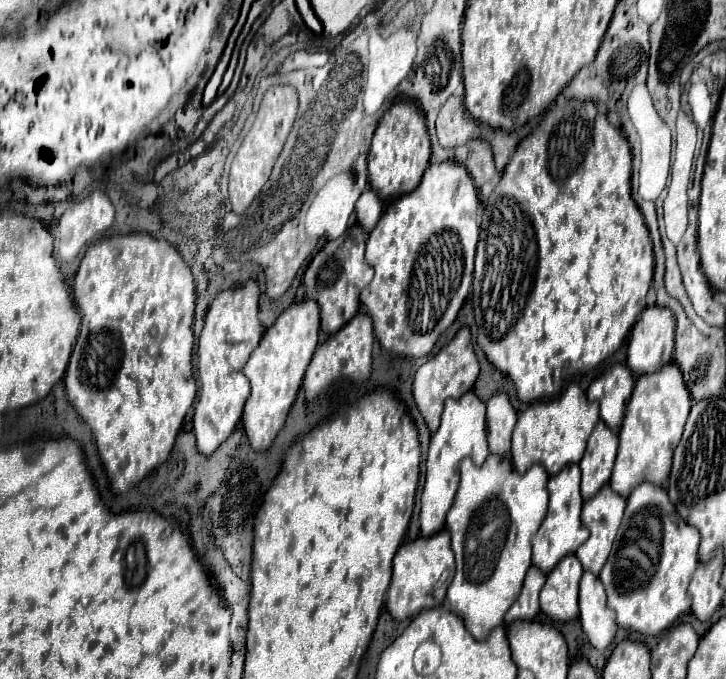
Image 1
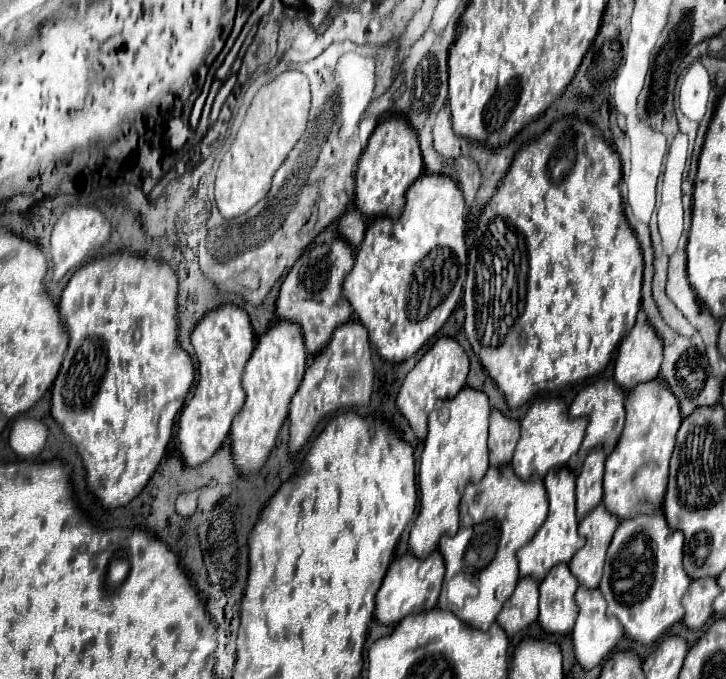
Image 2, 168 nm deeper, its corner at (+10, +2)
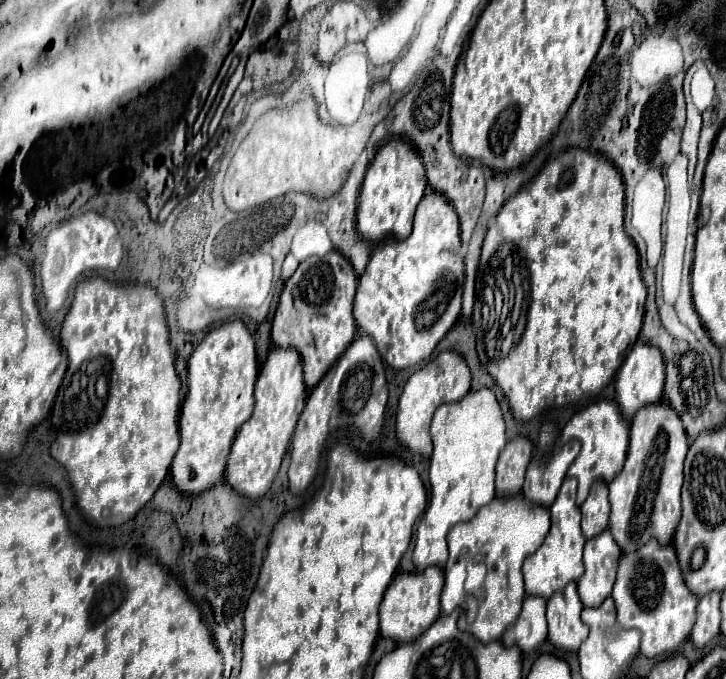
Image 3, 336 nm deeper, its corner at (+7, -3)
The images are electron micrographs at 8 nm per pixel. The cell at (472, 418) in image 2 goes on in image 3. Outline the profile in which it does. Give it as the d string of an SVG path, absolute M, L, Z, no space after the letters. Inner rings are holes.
M490 389L470 391L458 403L444 403L434 413L432 421L434 453L430 457L430 485L432 497L424 511L418 531L412 561L416 571L424 571L430 565L444 569L448 561L446 535L456 523L470 521L480 507L488 505L494 495L494 469L498 457L506 445L506 423L500 411L500 403Z

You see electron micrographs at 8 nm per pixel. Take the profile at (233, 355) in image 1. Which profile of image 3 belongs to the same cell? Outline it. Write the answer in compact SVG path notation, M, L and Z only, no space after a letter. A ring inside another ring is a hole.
M240 319L228 321L216 329L212 329L202 343L194 349L190 361L188 361L188 391L184 395L182 411L180 411L180 449L172 461L172 483L180 493L186 493L190 497L212 489L216 483L224 477L226 459L232 447L232 441L240 429L240 425L252 415L254 409L254 383L258 377L258 361L256 361L256 349L254 339L244 327Z

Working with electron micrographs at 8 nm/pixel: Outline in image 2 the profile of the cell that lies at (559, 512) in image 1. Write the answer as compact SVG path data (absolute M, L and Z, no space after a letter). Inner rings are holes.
M561 466L561 468L553 468L547 472L547 476L543 478L545 482L545 490L547 490L547 498L549 498L549 514L547 520L543 522L543 526L537 530L537 534L517 552L517 560L519 560L519 572L523 576L533 576L535 580L543 580L547 576L547 572L559 564L559 562L569 562L573 558L573 554L577 552L577 548L581 548L581 544L585 544L585 540L577 534L577 516L575 516L575 474Z

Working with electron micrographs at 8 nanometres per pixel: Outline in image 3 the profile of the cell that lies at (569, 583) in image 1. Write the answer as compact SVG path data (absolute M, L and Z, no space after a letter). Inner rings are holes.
M576 583L566 585L548 599L548 639L554 647L564 651L578 651L588 637L588 627L580 621L582 601Z

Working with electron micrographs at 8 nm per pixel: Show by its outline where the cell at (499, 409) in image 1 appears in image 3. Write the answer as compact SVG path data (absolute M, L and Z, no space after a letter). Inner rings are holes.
M516 437L508 441L506 449L500 453L500 461L496 467L496 497L514 497L522 493L522 483L530 459L532 459L530 439Z

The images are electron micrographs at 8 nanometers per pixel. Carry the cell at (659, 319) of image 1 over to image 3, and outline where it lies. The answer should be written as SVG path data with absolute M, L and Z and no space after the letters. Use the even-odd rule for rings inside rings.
M638 341L630 355L626 357L624 365L618 371L616 377L616 403L620 407L620 413L626 421L630 421L634 417L634 413L644 407L644 405L652 405L658 403L662 399L662 389L664 389L664 359L658 347L652 347L648 343Z

